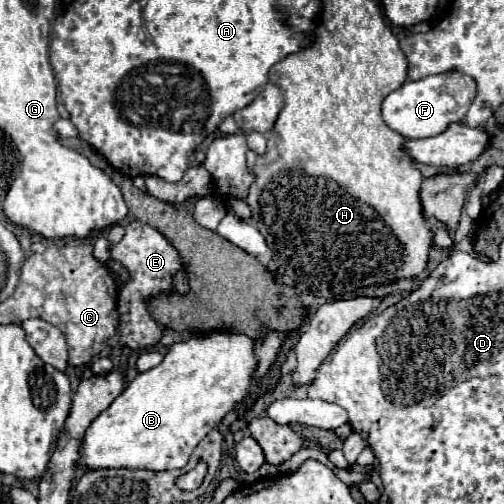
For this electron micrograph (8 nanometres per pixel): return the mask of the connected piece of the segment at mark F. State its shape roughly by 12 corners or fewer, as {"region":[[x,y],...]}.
{"region":[[460,72],[406,80],[382,102],[404,138],[460,122],[476,82]]}

